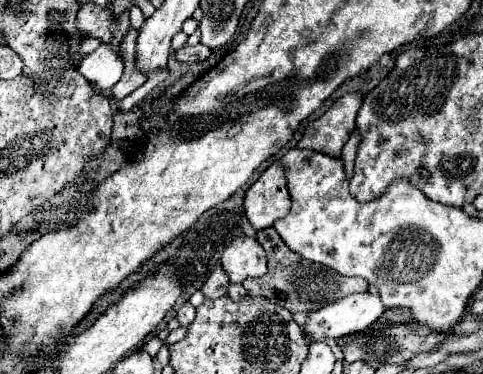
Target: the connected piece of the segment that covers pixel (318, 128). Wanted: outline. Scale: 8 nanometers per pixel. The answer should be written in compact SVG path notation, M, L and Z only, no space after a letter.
M344 94L320 118L306 126L298 146L340 158L342 146L354 132L354 118L362 106L360 94Z

